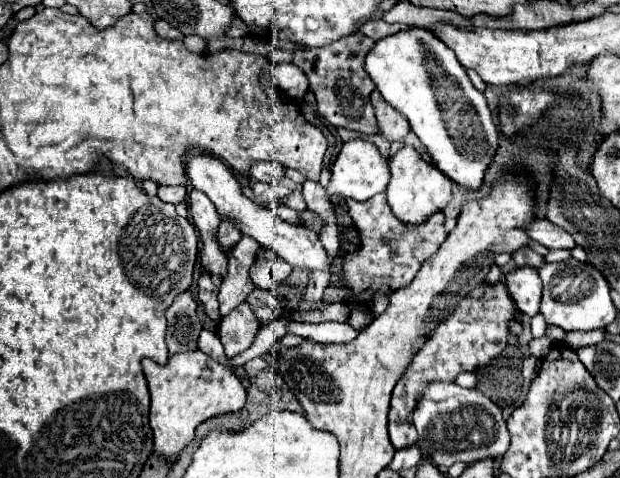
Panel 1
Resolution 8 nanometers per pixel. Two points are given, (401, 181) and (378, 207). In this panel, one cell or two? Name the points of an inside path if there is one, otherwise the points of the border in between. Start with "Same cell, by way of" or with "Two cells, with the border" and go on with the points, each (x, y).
Two cells, with the border (385, 193), (394, 215), (399, 220), (402, 220), (403, 224), (409, 226), (423, 224), (434, 213), (442, 212)

